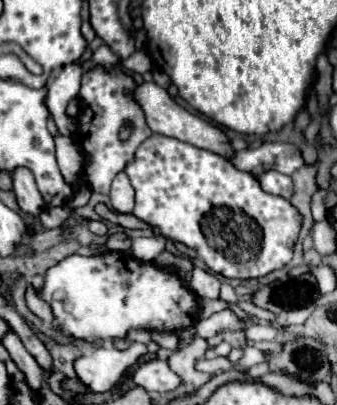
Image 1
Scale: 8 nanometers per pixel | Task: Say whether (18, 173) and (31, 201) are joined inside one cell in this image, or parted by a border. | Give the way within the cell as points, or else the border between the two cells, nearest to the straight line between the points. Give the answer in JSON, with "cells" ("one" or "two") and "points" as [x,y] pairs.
{"cells":"one","points":[[29,185]]}

